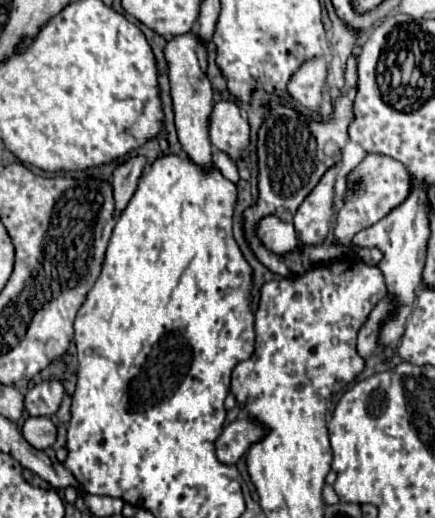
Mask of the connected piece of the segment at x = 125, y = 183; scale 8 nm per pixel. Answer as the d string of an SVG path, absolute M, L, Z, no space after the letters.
M135 156L135 158L129 158L123 164L119 164L117 170L113 172L111 186L113 186L113 198L115 198L115 212L113 212L115 218L121 216L121 212L127 208L129 200L133 198L133 194L139 186L143 168L145 168L145 158Z

